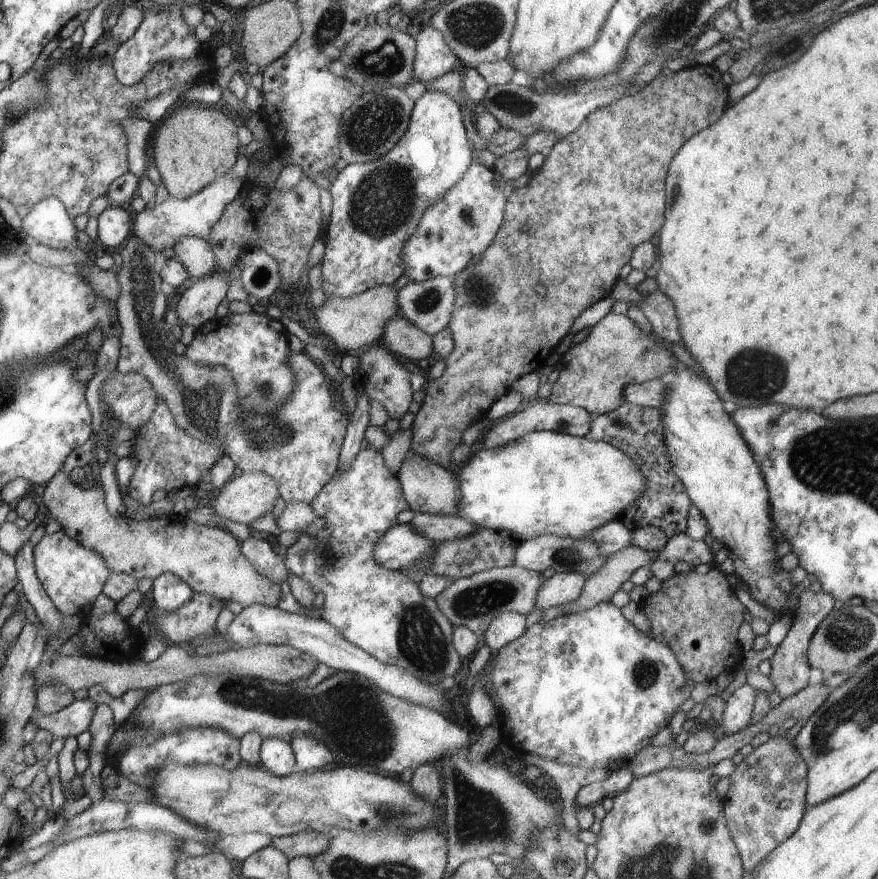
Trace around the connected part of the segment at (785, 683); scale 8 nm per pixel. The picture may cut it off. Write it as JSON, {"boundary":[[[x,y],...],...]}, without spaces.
{"boundary":[[[804,589],[797,598],[796,610],[794,610],[794,622],[791,624],[784,640],[776,647],[776,652],[769,659],[771,671],[769,678],[776,686],[776,692],[782,699],[788,698],[808,686],[810,678],[810,663],[807,657],[809,640],[813,632],[820,626],[826,615],[835,607],[837,602],[829,594],[820,591],[814,593],[810,589]]]}

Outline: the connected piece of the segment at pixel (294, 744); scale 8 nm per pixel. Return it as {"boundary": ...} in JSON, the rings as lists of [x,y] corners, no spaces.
{"boundary":[[[292,735],[290,743],[300,771],[316,771],[334,760],[330,747],[313,736]]]}

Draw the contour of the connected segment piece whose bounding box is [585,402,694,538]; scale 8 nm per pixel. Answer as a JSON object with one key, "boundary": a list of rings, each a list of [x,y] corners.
{"boundary":[[[624,402],[614,412],[593,418],[591,432],[585,437],[610,443],[628,453],[647,477],[647,491],[623,512],[620,519],[632,530],[654,525],[661,528],[669,538],[687,531],[688,512],[694,502],[671,464],[663,431],[663,414],[659,408],[644,408]]]}

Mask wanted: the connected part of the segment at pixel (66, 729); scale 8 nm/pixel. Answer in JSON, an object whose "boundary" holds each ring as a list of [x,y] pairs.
{"boundary":[[[89,698],[75,699],[72,704],[51,715],[36,712],[32,721],[38,723],[41,729],[49,730],[55,738],[76,737],[88,730],[98,706]]]}

